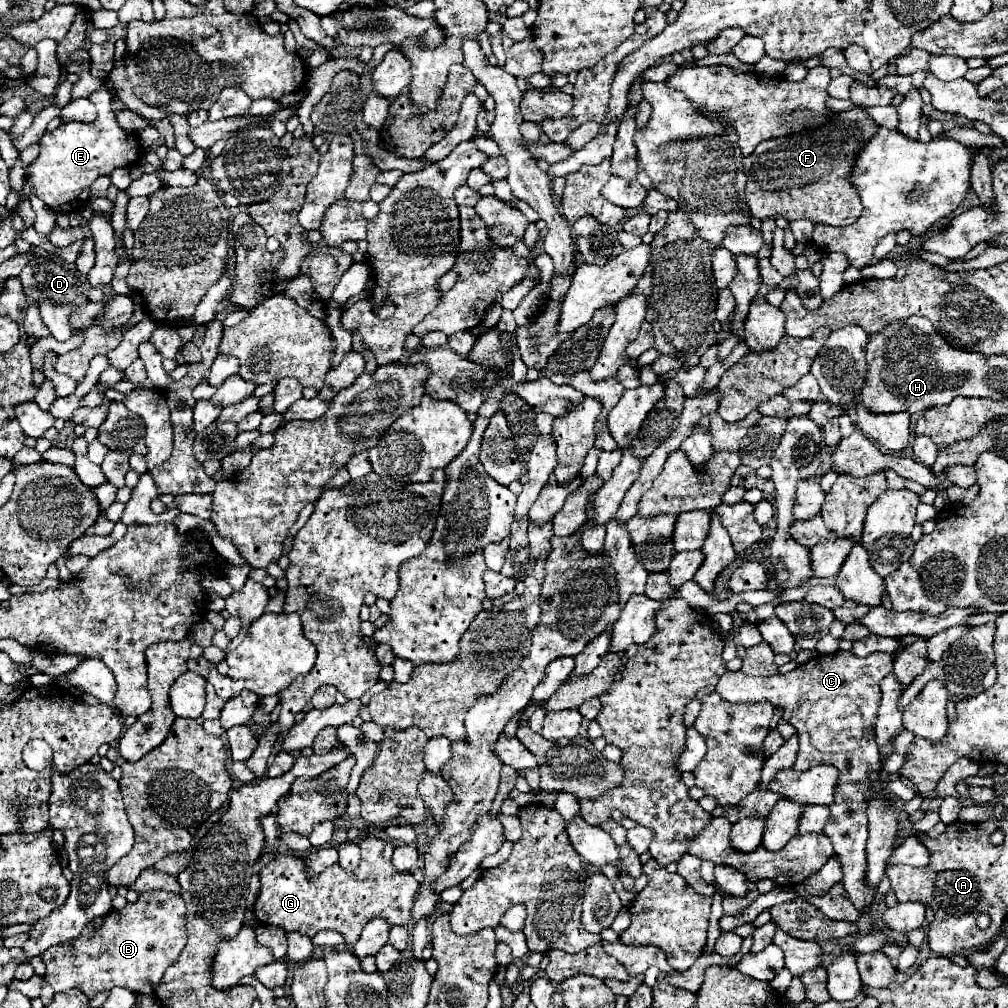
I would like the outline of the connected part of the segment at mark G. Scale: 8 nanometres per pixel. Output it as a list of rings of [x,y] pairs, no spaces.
[[[366,836],[359,844],[361,862],[356,872],[346,872],[340,864],[326,868],[320,876],[308,880],[302,858],[274,852],[260,872],[260,894],[254,904],[254,916],[260,924],[274,924],[286,932],[314,936],[320,930],[340,932],[346,944],[354,946],[362,928],[376,916],[388,920],[390,926],[408,924],[416,880],[412,874],[398,872],[390,860],[382,856],[384,840]]]

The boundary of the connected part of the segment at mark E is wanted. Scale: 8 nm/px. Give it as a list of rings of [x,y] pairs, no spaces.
[[[109,82],[93,92],[89,100],[98,105],[98,118],[90,124],[64,122],[40,138],[40,156],[30,166],[32,176],[22,190],[24,196],[34,188],[36,196],[54,212],[78,212],[90,200],[90,186],[100,176],[110,176],[112,170],[132,166],[140,158],[140,144],[136,136],[122,130],[110,107],[112,93]]]

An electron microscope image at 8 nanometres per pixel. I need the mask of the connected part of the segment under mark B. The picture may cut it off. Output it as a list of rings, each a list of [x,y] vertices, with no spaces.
[[[166,890],[144,892],[138,902],[126,904],[122,910],[112,910],[100,930],[88,924],[76,940],[44,952],[46,980],[54,992],[80,988],[90,998],[114,986],[128,988],[136,994],[154,994],[166,968],[184,950],[186,940],[184,900]]]

